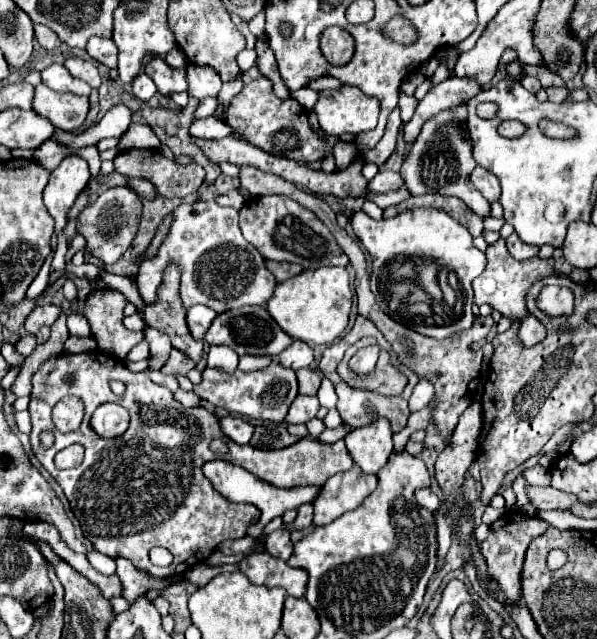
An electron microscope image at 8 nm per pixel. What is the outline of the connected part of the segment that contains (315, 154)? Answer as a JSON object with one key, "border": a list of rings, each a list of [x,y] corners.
{"border":[[[263,76],[243,86],[243,90],[231,100],[227,108],[227,124],[237,128],[237,132],[243,134],[249,144],[255,144],[275,156],[287,156],[291,160],[301,160],[307,164],[323,160],[339,142],[339,136],[325,136],[323,142],[321,136],[311,130],[309,112],[305,112],[305,108],[293,98],[287,102],[279,102],[271,92],[271,82]]]}

